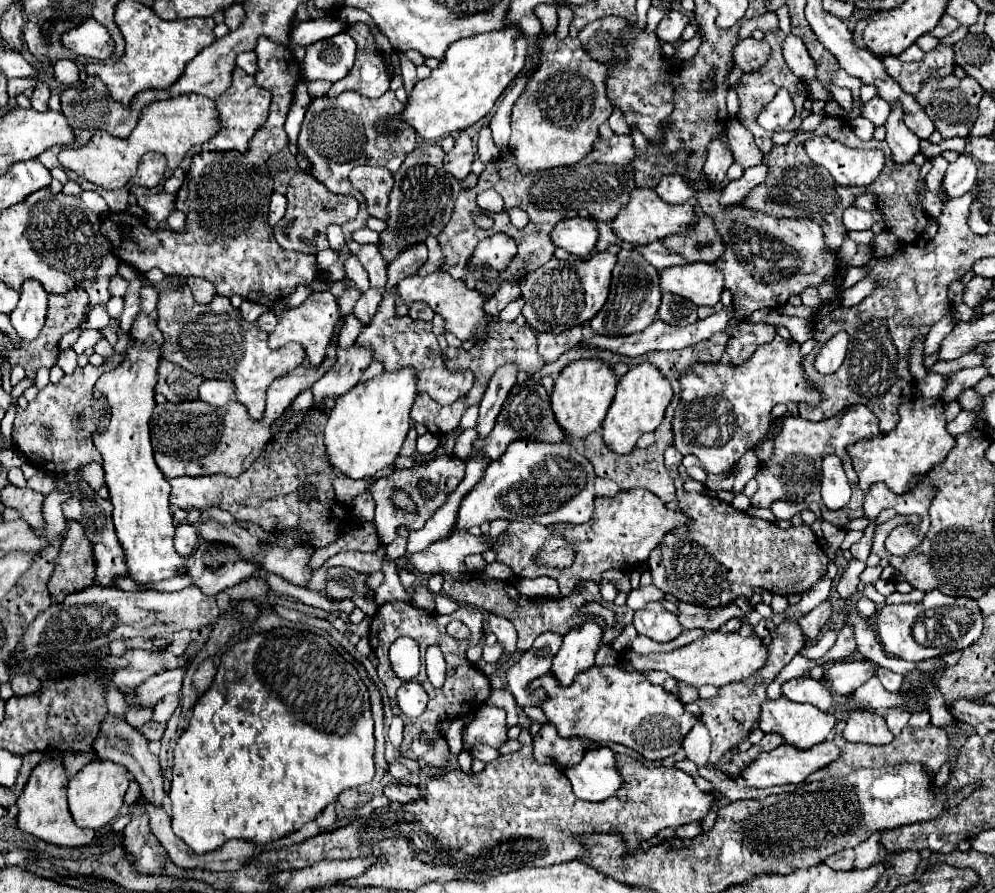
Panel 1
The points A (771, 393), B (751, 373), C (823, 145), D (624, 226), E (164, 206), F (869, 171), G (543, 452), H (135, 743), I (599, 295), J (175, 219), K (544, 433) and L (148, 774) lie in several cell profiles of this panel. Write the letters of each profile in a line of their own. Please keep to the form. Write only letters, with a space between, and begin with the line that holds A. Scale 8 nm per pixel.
A B
C F
D
E
G
H L
I
J
K

